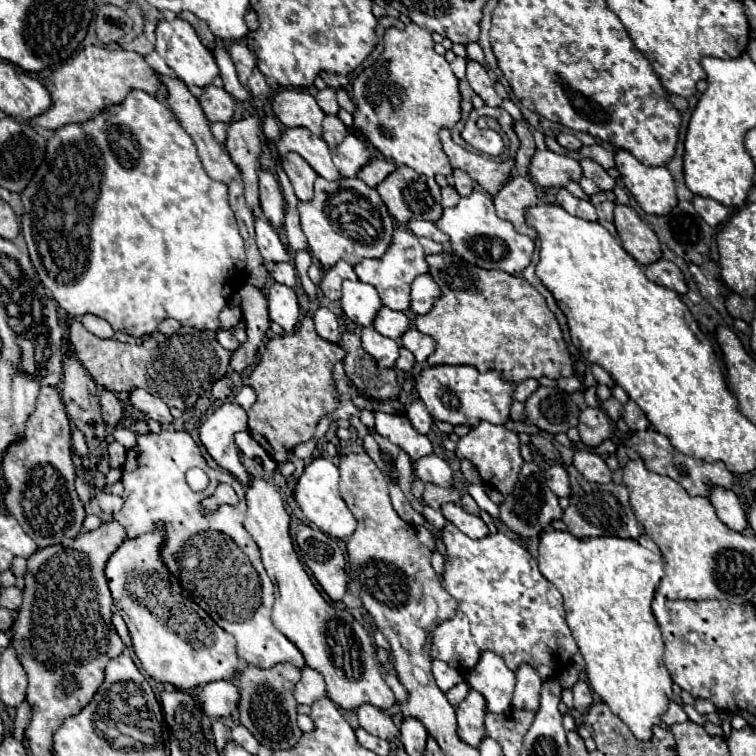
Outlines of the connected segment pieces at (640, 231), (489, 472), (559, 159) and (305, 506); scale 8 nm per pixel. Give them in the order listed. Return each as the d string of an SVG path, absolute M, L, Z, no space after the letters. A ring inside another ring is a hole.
M615 206L615 228L623 248L643 266L661 258L661 246L655 232L629 206Z
M481 422L477 428L471 428L469 434L459 438L455 454L457 454L457 458L465 458L475 466L475 470L479 472L483 484L499 490L505 496L511 494L511 490L513 490L513 486L517 482L521 464L523 464L523 458L519 454L519 438L517 438L517 434L509 432L503 426L493 426L493 424Z
M537 150L531 166L529 166L531 180L539 186L565 186L569 180L579 182L583 176L581 164L575 158L565 154L555 154L551 150Z
M315 458L311 464L307 464L301 478L297 480L293 496L295 496L301 512L305 514L305 518L309 522L313 522L315 526L319 526L325 534L345 540L355 532L357 520L353 518L353 514L349 512L349 508L345 506L345 502L339 494L339 468L331 460Z

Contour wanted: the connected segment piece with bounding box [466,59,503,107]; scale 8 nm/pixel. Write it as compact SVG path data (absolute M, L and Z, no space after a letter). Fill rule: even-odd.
M467 59L466 78L471 88L483 99L486 105L491 107L499 107L501 105L503 99L495 94L485 66L475 60ZM479 72L483 72L483 74L479 74Z

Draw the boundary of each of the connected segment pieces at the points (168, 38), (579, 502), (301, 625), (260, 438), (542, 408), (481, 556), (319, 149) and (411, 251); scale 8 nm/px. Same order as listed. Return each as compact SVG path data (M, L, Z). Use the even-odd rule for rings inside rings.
M175 18L173 22L161 20L157 24L157 52L159 56L167 62L167 66L177 74L177 78L181 78L185 84L195 84L195 86L209 86L211 80L219 74L219 68L215 64L215 58L211 54L211 50L207 50L201 40L197 38L195 30L191 28L189 22L185 22L183 18Z
M567 466L569 480L571 480L571 496L569 506L563 512L563 522L567 530L577 538L587 536L619 536L619 538L639 538L643 534L641 524L637 522L631 506L629 506L629 492L625 486L609 482L609 484L595 484L587 482L575 466Z
M253 478L247 490L245 528L261 550L267 574L273 574L271 578L277 584L273 624L299 648L305 664L323 676L327 698L331 698L343 710L357 710L365 702L395 702L391 688L381 676L379 662L375 658L375 646L367 630L347 610L333 608L313 586L293 550L285 504L279 492L261 478Z
M305 316L295 332L275 336L267 342L261 362L245 384L257 392L257 402L247 410L249 434L265 448L277 463L288 460L289 452L313 438L319 420L339 406L339 394L333 382L333 366L345 358L341 346L323 340L313 326L313 318Z
M539 386L525 400L525 412L527 412L527 422L539 426L549 434L557 434L577 426L581 410L567 392L559 388Z
M447 522L443 536L445 536L443 542L447 546L447 560L445 560L445 576L441 578L441 584L459 602L459 608L455 618L439 624L433 630L431 658L439 658L461 672L467 672L477 664L479 654L483 650L491 650L499 654L511 670L517 670L519 664L523 662L531 664L543 680L555 678L565 668L569 668L571 656L579 648L565 622L563 598L559 590L539 572L537 560L523 546L519 546L517 542L513 542L511 538L499 532L489 534L481 540L471 540L465 534L461 534L453 524Z
M285 128L277 144L279 152L297 152L325 180L339 180L339 172L331 160L331 152L323 138L313 136L307 128Z
M397 228L393 234L393 240L391 240L391 246L387 248L387 254L383 254L383 258L377 258L377 260L367 258L367 260L355 264L353 270L361 282L375 286L383 306L387 306L391 310L403 310L405 312L411 306L411 282L417 276L429 272L429 264L425 260L425 250L419 244L419 238L409 230Z

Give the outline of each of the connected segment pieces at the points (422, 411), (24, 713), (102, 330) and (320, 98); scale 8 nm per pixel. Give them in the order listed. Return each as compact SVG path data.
M415 398L415 400L409 404L409 408L407 408L407 418L411 420L413 428L419 430L421 434L427 434L427 430L429 430L431 424L433 424L431 414L427 412L427 408L423 406L423 402L421 402L419 398Z
M23 702L17 708L17 716L15 716L15 732L13 732L13 736L17 740L23 740L23 732L29 726L29 720L31 720L31 706L29 706L29 702Z
M85 314L85 316L81 318L81 324L83 324L89 332L93 332L95 336L99 336L99 338L113 338L113 336L115 336L115 332L113 332L113 328L109 326L109 322L103 320L103 318L97 318L97 316L93 316L93 314Z
M323 88L317 92L317 104L321 106L321 110L325 114L337 114L339 112L339 104L337 104L337 98L335 98L335 90L331 88Z

